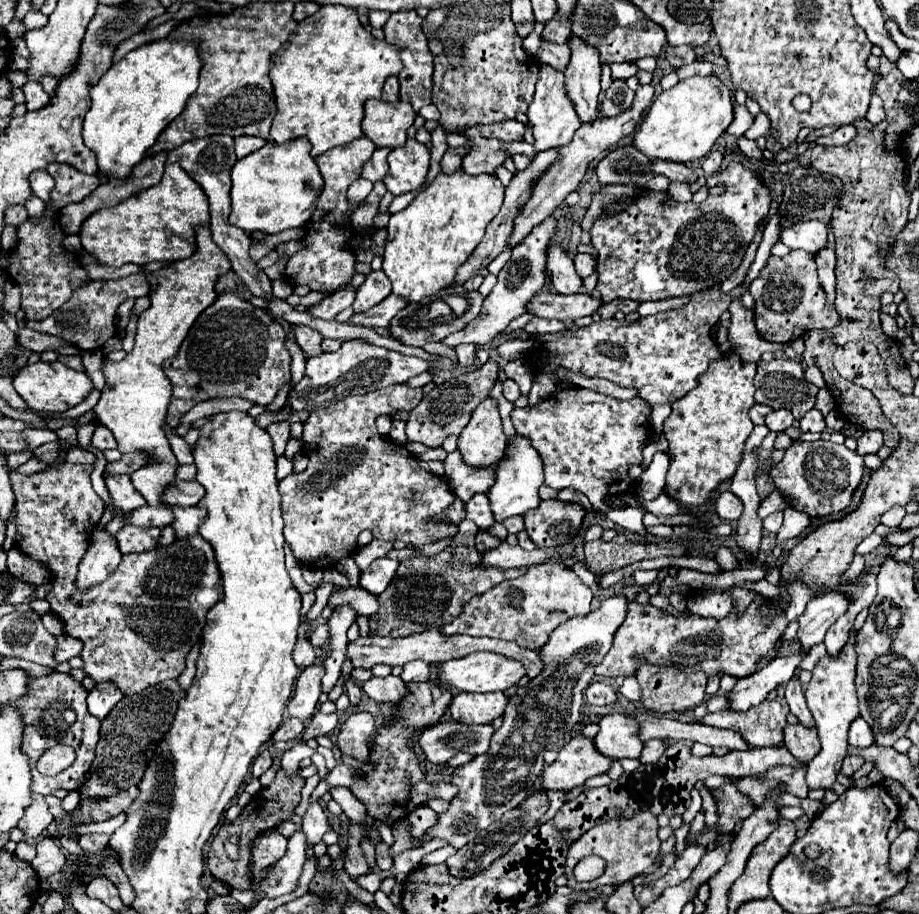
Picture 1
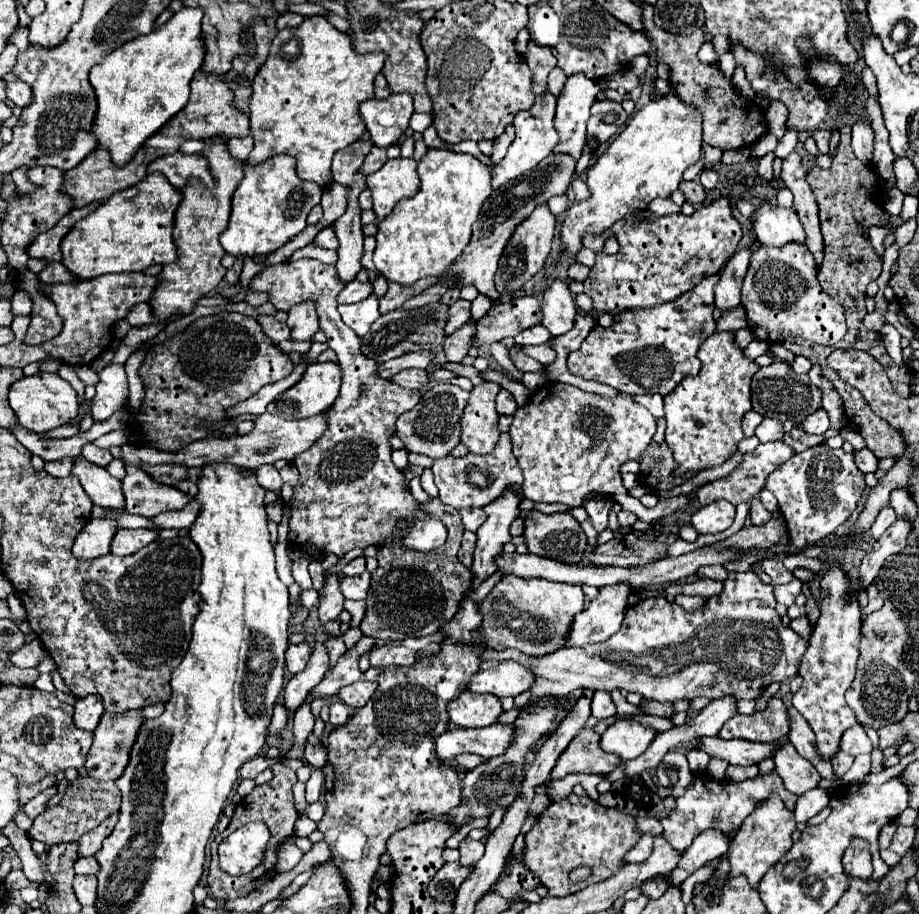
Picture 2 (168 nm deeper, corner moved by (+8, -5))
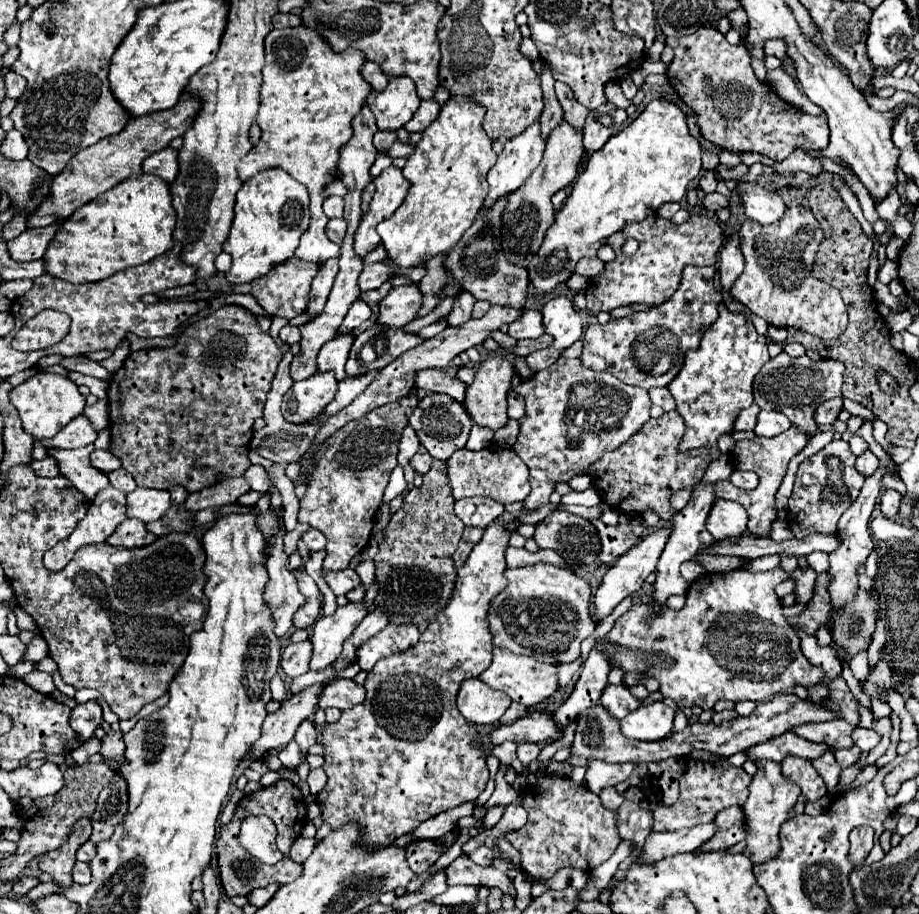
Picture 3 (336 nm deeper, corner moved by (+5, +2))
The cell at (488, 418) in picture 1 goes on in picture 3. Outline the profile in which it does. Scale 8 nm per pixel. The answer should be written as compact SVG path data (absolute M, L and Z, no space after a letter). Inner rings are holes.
M489 357L479 363L465 395L465 409L473 423L493 431L507 423L507 393L513 373L515 369L505 357Z

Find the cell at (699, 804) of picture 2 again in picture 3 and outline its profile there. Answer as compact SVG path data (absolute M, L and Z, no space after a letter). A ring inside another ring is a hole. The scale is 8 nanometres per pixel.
M695 749L685 759L685 773L679 779L681 795L677 803L667 809L653 811L653 817L655 817L653 831L675 831L679 827L711 823L721 809L745 803L749 783L751 783L751 777L741 767L731 765L723 757L713 757L713 753Z

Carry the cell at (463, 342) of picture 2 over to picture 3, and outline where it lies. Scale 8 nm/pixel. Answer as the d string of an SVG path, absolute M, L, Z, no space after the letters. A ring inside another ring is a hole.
M461 291L461 295L453 303L453 311L449 313L449 325L455 327L455 325L461 325L461 323L469 321L473 305L475 305L475 297L467 291Z

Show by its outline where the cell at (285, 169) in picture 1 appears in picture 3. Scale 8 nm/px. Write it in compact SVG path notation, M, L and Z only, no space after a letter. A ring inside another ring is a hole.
M267 169L257 173L237 193L235 219L223 251L233 257L231 269L225 279L233 285L249 283L265 277L275 265L293 257L301 235L309 229L309 193L307 187L295 181L281 169Z

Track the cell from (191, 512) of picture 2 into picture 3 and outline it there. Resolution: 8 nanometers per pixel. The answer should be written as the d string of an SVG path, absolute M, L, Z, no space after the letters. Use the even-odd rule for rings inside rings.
M243 477L225 479L225 481L221 481L221 483L213 485L213 487L201 489L199 493L191 493L183 505L189 511L201 511L201 509L207 509L207 507L221 507L221 505L235 503L249 489L251 487Z

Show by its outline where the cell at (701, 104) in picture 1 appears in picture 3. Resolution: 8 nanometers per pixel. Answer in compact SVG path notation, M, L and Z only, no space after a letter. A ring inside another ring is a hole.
M653 99L653 101L645 107L645 111L643 111L631 125L627 125L627 127L621 129L615 137L611 137L611 141L607 141L607 145L603 145L603 149L599 149L599 151L595 151L595 153L589 155L589 159L587 159L587 163L585 163L581 175L579 175L577 181L573 183L573 189L571 189L571 193L569 193L565 205L557 211L555 223L547 229L541 249L537 251L537 255L535 255L535 257L531 259L531 263L527 265L529 281L531 281L531 285L535 287L535 291L537 291L537 293L551 293L559 283L567 281L569 275L575 273L575 265L577 265L577 261L579 261L581 257L597 257L597 251L599 251L599 247L603 247L603 245L607 243L607 237L611 237L611 235L617 233L617 231L623 231L623 227L625 227L627 223L641 223L641 221L647 219L649 215L655 215L657 209L659 209L663 203L669 203L669 201L683 201L685 195L687 195L689 183L699 175L699 171L701 171L701 145L699 145L699 141L695 141L695 139L689 135L689 129L687 129L687 123L685 123L685 115L681 113L681 109L679 109L675 103L671 103L671 101L667 101L667 99Z

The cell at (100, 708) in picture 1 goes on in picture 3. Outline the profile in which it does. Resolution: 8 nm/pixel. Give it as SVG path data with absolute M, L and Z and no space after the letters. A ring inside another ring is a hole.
M87 701L83 705L77 705L71 713L69 725L77 733L77 741L89 741L95 735L95 729L101 727L103 717L101 717L101 707L95 701Z

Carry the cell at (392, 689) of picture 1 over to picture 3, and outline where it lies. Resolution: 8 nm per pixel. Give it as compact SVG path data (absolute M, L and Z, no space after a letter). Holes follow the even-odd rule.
M339 679L339 681L331 681L323 687L321 695L319 695L319 709L329 709L329 707L337 707L337 709L351 709L355 705L359 705L359 701L363 701L365 691L361 689L361 685L353 683L351 679Z

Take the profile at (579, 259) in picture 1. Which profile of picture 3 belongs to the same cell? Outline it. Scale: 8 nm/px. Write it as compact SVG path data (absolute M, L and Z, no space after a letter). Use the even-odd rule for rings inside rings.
M593 257L593 259L581 259L579 263L577 263L577 267L575 267L575 273L577 275L583 275L583 277L595 277L595 275L599 275L601 271L603 271L603 267L605 267L605 263L601 261L601 259L597 259L597 257Z

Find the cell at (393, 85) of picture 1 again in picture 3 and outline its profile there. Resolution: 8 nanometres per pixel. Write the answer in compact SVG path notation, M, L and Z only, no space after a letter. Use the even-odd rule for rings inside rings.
M367 61L367 63L363 65L361 75L363 75L363 79L365 79L375 91L383 91L383 89L387 87L387 81L389 81L389 79L383 75L383 71L379 69L379 65L375 65L375 63L371 63L371 61Z

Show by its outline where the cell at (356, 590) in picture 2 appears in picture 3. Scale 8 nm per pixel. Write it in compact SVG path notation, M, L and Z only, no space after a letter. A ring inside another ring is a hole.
M341 569L341 571L321 571L321 575L323 575L323 579L325 579L325 583L331 587L331 591L335 593L335 595L347 595L353 587L357 587L359 583L361 583L361 579L359 579L359 575L353 571L353 569Z

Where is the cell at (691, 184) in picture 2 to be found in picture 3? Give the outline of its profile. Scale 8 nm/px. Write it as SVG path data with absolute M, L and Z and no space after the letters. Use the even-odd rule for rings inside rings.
M709 193L709 195L705 195L705 199L703 199L703 207L705 207L707 211L729 209L729 201L727 201L727 197L723 197L721 193Z

